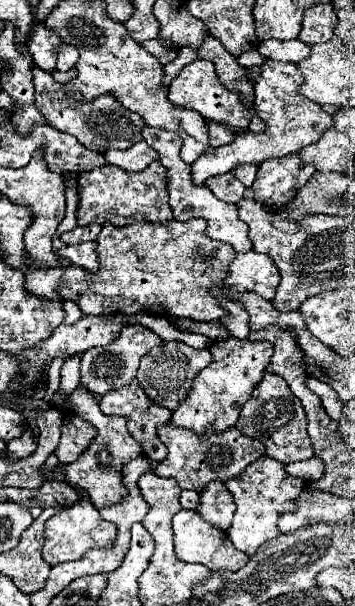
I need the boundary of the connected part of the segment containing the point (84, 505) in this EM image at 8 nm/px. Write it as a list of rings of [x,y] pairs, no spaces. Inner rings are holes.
[[[81,496],[71,508],[61,510],[59,514],[55,514],[53,518],[47,520],[43,560],[49,562],[51,566],[55,566],[59,562],[79,560],[83,556],[83,552],[87,552],[91,548],[109,548],[111,542],[115,540],[115,534],[117,534],[115,524],[103,520],[99,516],[99,510],[91,504],[91,500],[87,500],[87,496]]]

